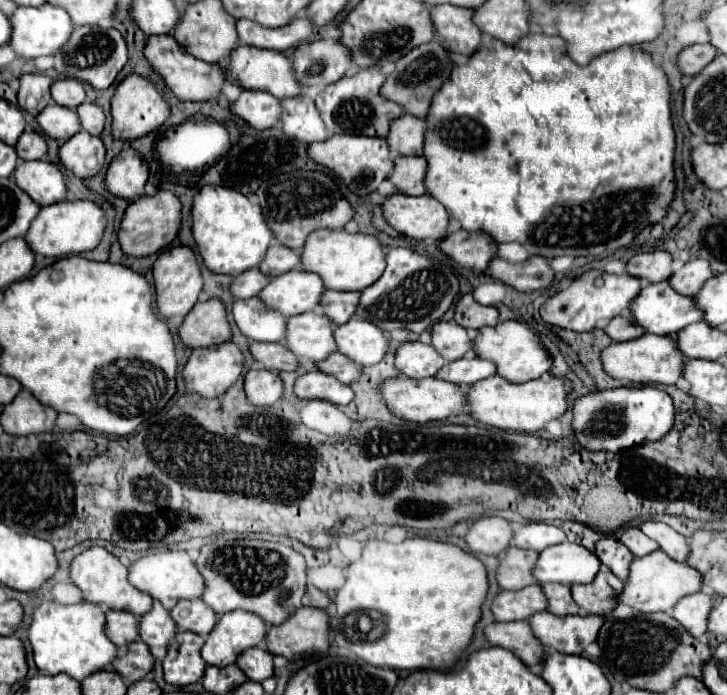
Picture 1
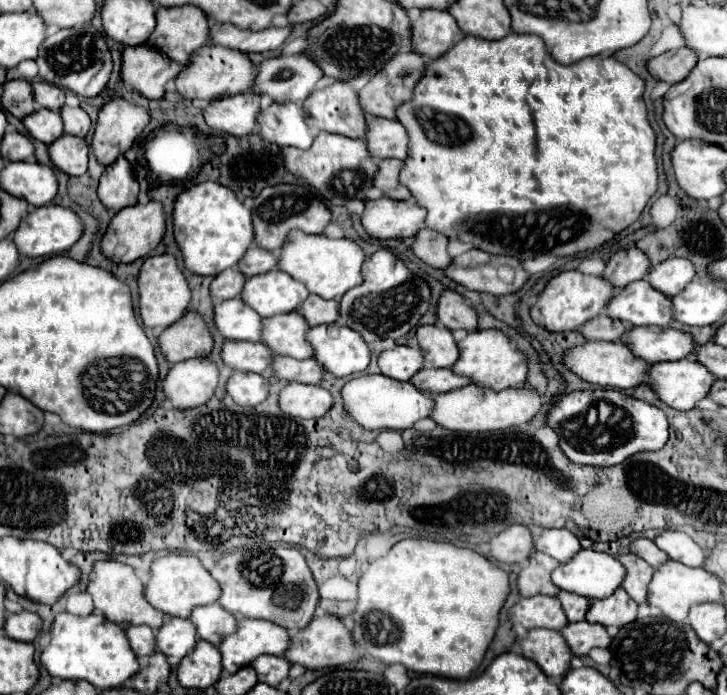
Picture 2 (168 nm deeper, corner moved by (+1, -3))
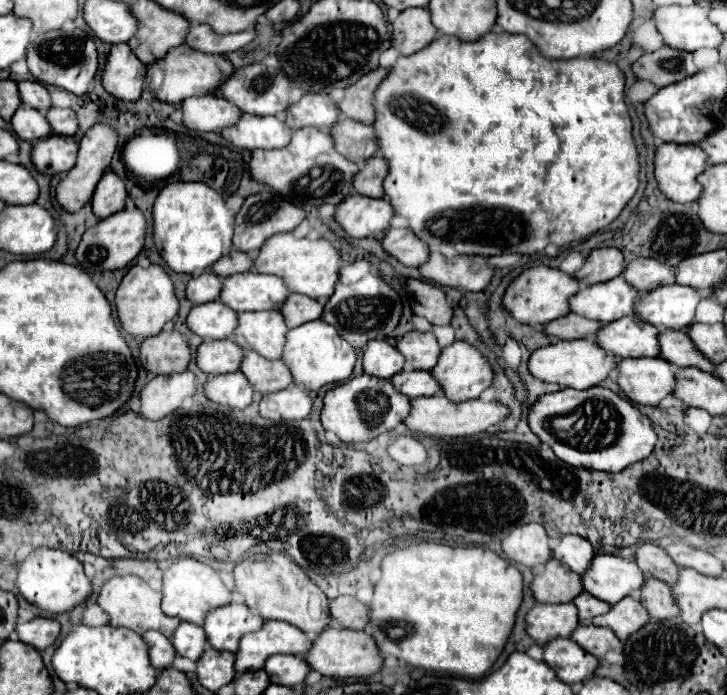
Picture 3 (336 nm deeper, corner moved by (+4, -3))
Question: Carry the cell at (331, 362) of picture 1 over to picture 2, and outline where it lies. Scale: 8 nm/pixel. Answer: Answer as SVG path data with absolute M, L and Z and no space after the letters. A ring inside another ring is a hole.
M275 356L271 372L287 382L303 382L303 384L321 384L325 376L325 368L315 360L295 360L285 356Z

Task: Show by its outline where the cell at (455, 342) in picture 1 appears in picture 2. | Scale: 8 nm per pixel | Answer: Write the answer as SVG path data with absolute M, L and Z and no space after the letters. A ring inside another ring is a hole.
M419 326L415 332L425 364L433 368L451 368L459 360L459 346L445 326Z

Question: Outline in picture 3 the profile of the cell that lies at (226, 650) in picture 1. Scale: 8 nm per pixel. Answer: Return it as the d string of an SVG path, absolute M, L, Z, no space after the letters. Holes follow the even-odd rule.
M280 620L266 622L258 632L246 634L236 654L236 672L260 670L272 654L302 654L312 648L312 640L296 626Z

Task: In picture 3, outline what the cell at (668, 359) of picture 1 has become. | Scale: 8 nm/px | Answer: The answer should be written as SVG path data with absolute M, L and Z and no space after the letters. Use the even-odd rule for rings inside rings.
M558 340L554 344L548 344L544 348L538 348L528 358L528 370L534 378L542 382L558 384L560 388L576 388L586 390L592 386L598 386L604 378L608 378L614 372L616 358L608 356L596 342L592 340Z

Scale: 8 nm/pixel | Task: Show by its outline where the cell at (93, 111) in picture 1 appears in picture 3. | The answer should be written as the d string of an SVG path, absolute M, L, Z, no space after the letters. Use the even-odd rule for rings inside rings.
M50 108L46 112L46 120L52 126L54 134L62 136L74 136L78 130L78 120L74 110L64 110L64 108Z

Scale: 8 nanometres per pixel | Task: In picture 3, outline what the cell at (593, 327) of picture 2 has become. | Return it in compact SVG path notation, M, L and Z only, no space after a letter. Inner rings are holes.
M568 312L568 316L562 316L562 318L552 320L550 324L546 324L544 334L560 338L560 340L574 340L574 338L594 340L600 326L602 324L596 322L596 320L586 320L584 316Z

